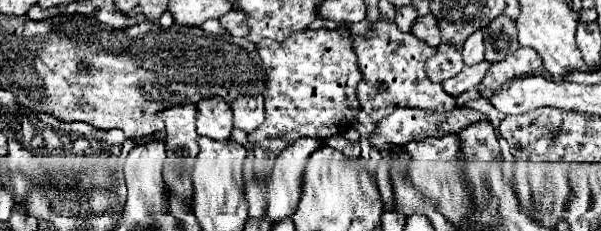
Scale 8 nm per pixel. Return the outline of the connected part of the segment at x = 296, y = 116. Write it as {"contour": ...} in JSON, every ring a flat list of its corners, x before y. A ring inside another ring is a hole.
{"contour":[[303,30,285,42,261,40,257,52,265,66,265,122,249,134,253,146,255,176,269,176,275,158,291,146,297,138,329,138,351,128,359,102,355,96,361,82,357,56,353,54,351,40,337,34,337,30]]}

